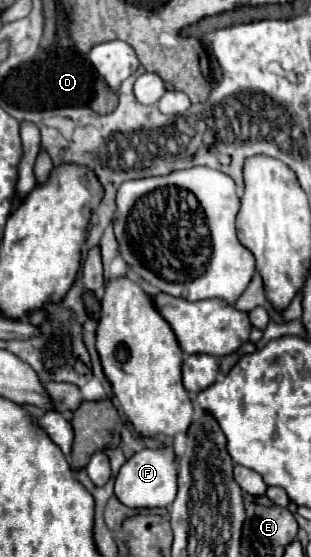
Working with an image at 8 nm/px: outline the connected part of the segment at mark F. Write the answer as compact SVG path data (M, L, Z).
M164 445L158 449L148 449L144 447L142 451L134 453L134 457L130 457L118 477L116 477L116 485L114 485L114 495L128 507L132 509L142 509L142 507L170 507L176 491L178 491L178 471L176 471L176 453L172 445Z

